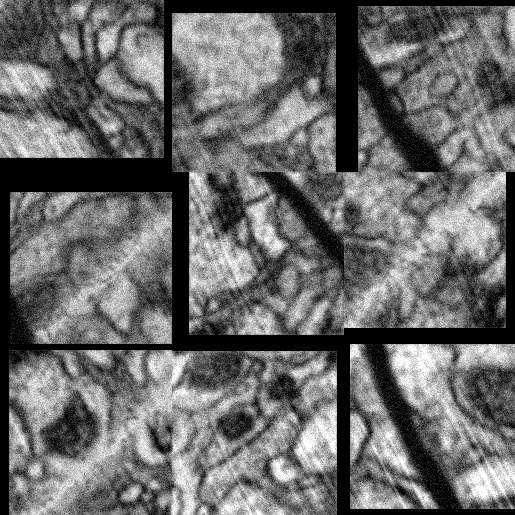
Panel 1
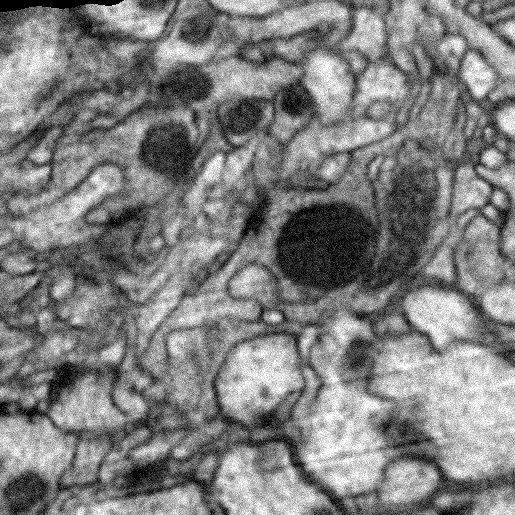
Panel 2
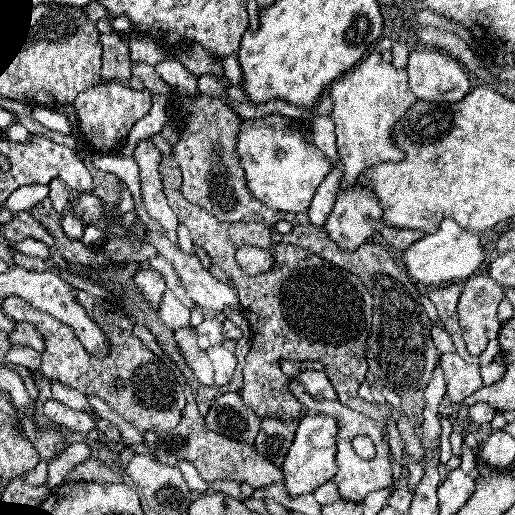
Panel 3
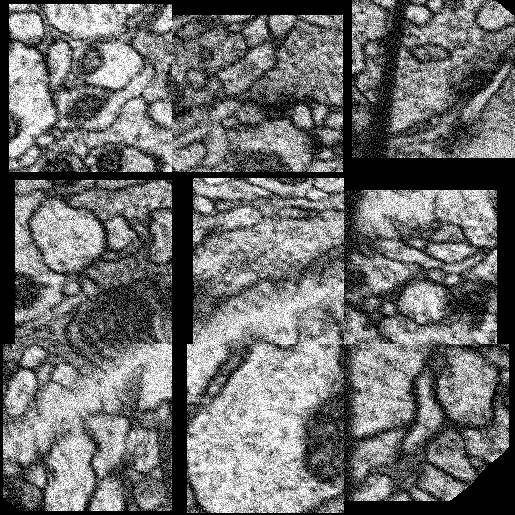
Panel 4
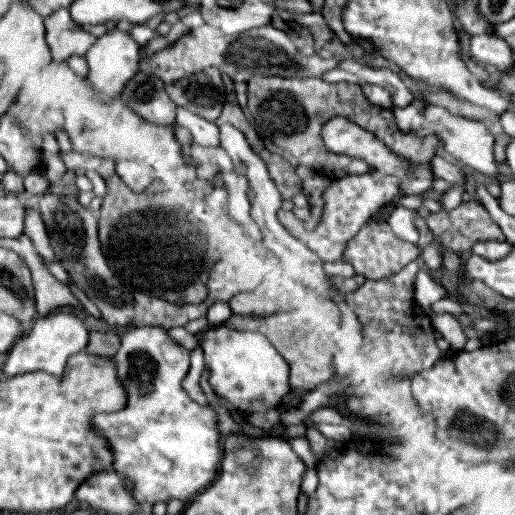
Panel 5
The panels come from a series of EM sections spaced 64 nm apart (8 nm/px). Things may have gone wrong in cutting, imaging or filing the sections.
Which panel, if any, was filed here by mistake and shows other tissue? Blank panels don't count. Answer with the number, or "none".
none

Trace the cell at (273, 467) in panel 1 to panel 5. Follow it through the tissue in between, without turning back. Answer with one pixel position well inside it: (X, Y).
(138, 178)

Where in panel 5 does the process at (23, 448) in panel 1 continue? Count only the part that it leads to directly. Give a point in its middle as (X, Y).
(114, 60)

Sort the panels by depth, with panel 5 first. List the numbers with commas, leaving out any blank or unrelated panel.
5, 2, 3, 4, 1

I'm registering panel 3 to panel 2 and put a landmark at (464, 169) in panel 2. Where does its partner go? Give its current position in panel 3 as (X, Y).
(453, 398)

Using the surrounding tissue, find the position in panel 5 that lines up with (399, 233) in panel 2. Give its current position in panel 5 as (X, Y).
(81, 250)

